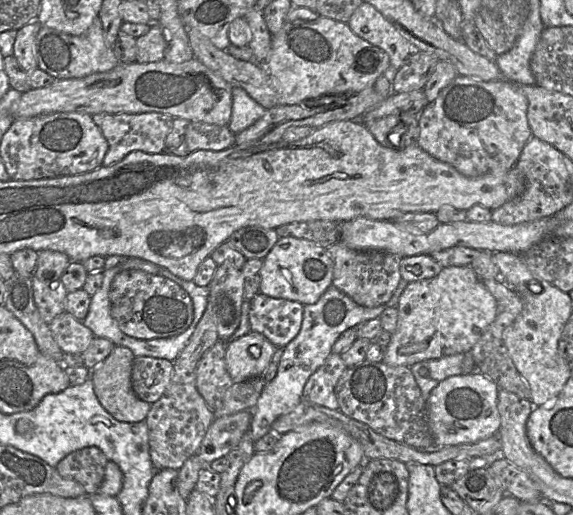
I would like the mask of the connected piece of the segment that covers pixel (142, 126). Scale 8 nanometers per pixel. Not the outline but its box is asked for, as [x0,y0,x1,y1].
[92,112,174,167]

